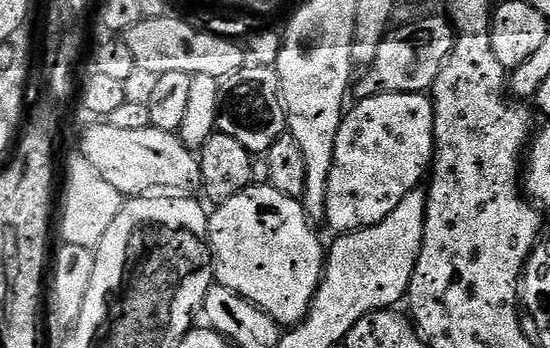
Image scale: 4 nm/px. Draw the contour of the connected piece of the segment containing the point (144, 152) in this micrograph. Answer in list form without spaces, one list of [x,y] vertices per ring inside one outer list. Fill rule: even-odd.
[[[93,123],[81,141],[84,160],[115,191],[132,199],[154,191],[185,191],[188,185],[197,185],[201,179],[201,163],[194,150],[181,142],[177,133],[168,133],[152,127],[143,131],[122,131],[108,123]]]

